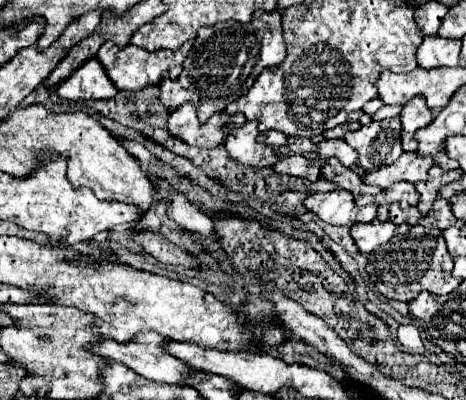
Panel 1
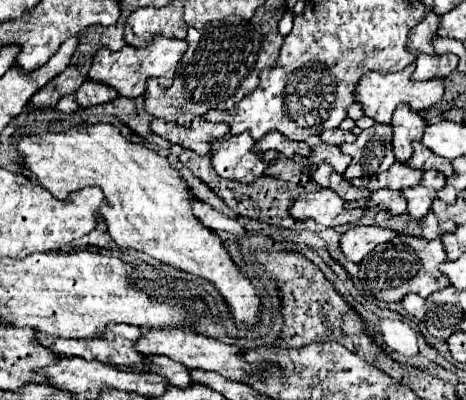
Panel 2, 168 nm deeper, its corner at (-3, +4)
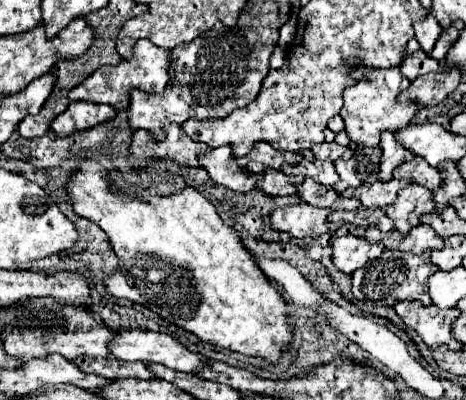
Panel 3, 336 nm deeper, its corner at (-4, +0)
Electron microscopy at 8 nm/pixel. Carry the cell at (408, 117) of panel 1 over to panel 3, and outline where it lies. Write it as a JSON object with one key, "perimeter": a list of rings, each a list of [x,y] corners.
{"perimeter":[[[383,131],[381,133],[381,167],[379,167],[379,177],[381,181],[389,181],[393,177],[393,169],[411,161],[415,155],[411,151],[407,151],[403,145],[399,145],[397,137],[393,131]]]}

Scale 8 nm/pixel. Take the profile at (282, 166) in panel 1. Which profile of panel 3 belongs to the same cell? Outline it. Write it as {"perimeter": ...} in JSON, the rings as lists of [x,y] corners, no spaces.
{"perimeter":[[[265,169],[257,187],[267,195],[295,195],[297,193],[295,185],[279,169]]]}

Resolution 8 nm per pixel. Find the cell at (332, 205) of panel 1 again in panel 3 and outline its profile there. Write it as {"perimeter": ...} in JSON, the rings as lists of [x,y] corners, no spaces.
{"perimeter":[[[307,203],[287,205],[271,213],[271,225],[275,231],[285,231],[291,237],[319,237],[331,231],[327,217],[329,209],[319,209]]]}

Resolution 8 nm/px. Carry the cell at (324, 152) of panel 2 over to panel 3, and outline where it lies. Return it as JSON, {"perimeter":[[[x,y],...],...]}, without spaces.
{"perimeter":[[[309,159],[309,177],[313,177],[315,181],[319,181],[323,185],[335,185],[339,181],[335,165],[329,159],[325,159],[325,161]]]}

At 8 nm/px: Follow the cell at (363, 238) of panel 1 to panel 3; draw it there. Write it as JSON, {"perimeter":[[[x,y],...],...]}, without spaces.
{"perimeter":[[[343,235],[333,241],[333,263],[343,273],[353,273],[363,267],[367,261],[379,257],[383,253],[381,243],[369,243],[363,237]]]}

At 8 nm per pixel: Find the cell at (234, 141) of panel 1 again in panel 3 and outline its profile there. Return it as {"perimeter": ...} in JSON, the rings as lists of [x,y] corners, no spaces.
{"perimeter":[[[231,145],[211,149],[209,153],[205,153],[201,159],[201,167],[207,169],[207,173],[215,183],[233,189],[237,193],[247,193],[257,187],[257,175],[249,173],[237,163]]]}

